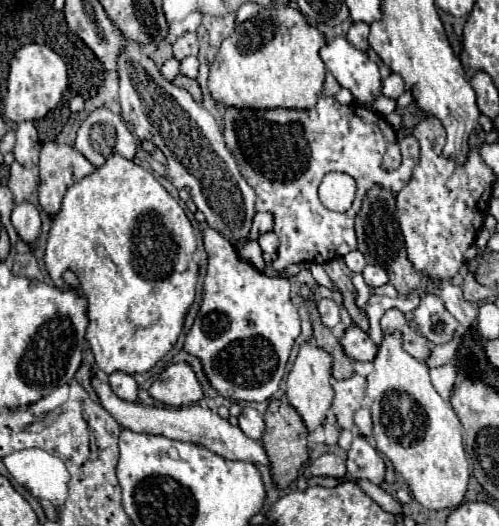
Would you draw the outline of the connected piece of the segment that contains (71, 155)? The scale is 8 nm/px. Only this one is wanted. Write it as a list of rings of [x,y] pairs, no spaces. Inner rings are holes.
[[[46,142],[40,152],[40,186],[38,200],[42,210],[52,218],[60,206],[64,192],[96,168],[72,146]]]

